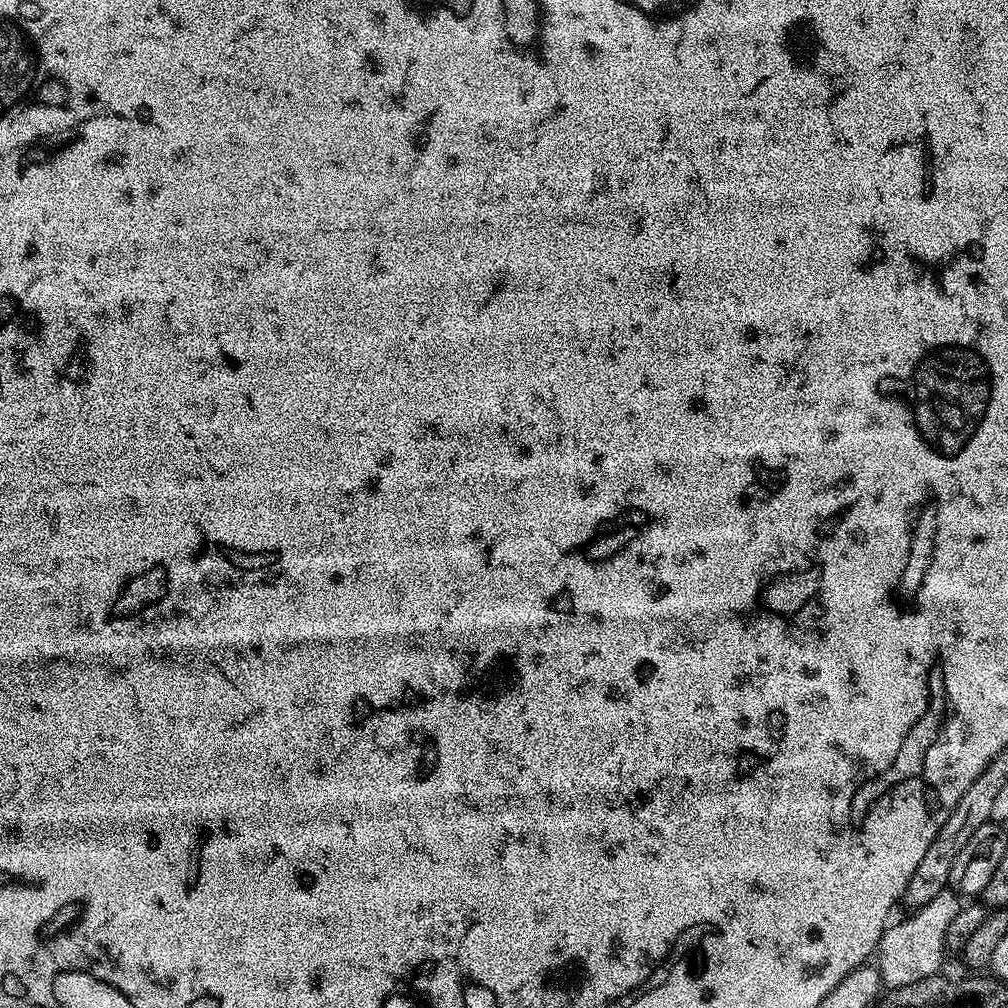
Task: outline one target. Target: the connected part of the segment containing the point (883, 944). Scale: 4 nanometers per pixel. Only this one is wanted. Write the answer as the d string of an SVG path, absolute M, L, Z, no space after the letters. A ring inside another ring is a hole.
M947 888L917 909L908 920L893 923L883 934L876 951L876 967L880 971L881 983L890 990L910 985L936 976L944 958L944 948L948 946L950 922L960 913L961 897Z

